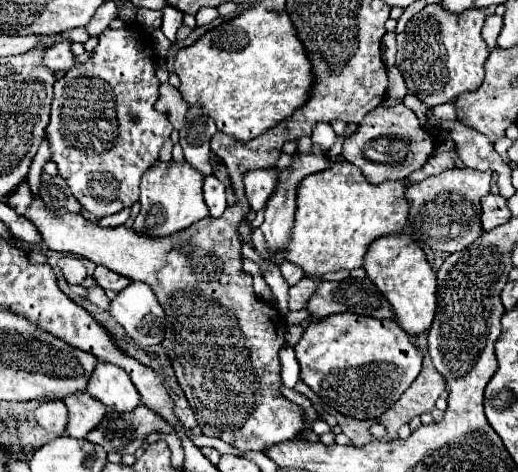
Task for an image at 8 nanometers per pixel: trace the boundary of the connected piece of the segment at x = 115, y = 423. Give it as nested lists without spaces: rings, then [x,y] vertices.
[[[139,405],[131,413],[111,411],[107,419],[101,421],[89,435],[87,441],[101,445],[107,453],[135,453],[143,447],[149,433],[171,433],[173,427],[167,421],[161,421],[149,407]]]

